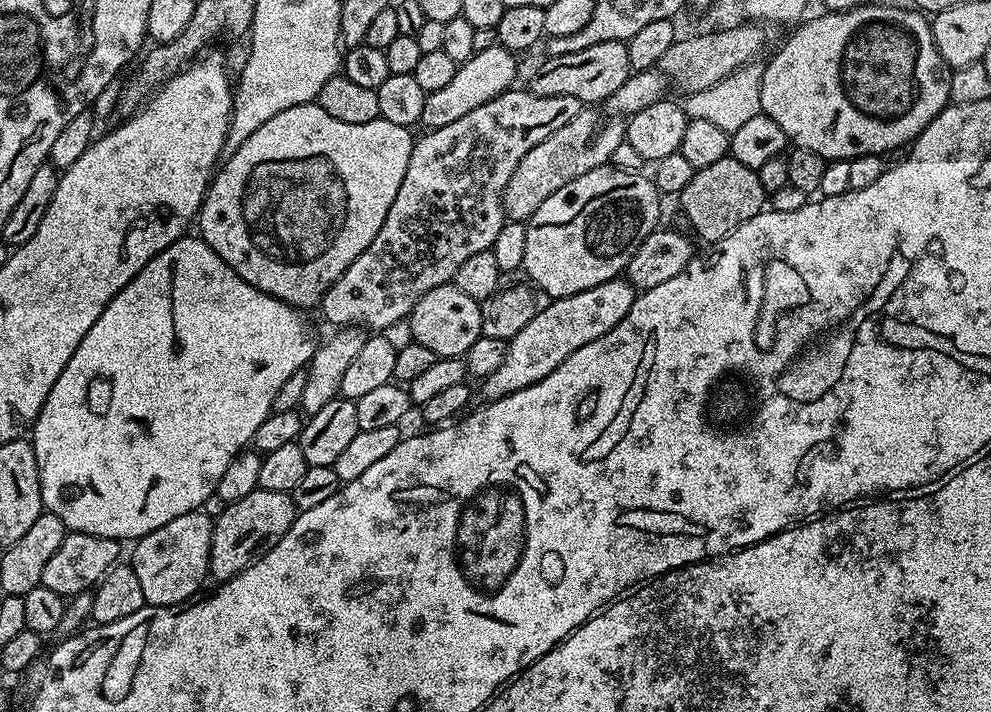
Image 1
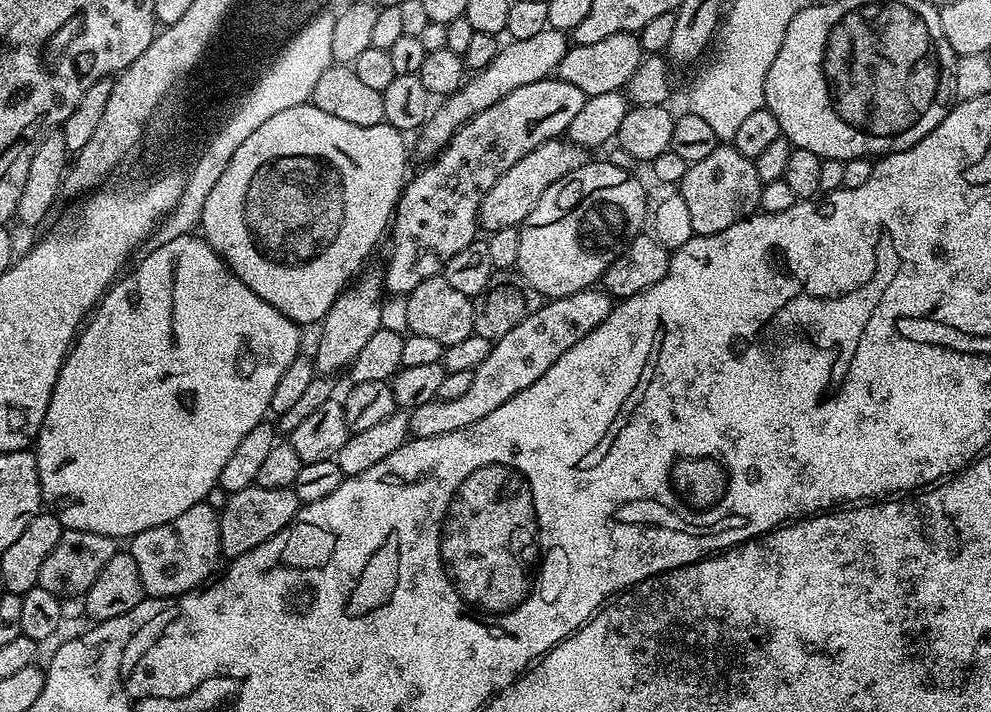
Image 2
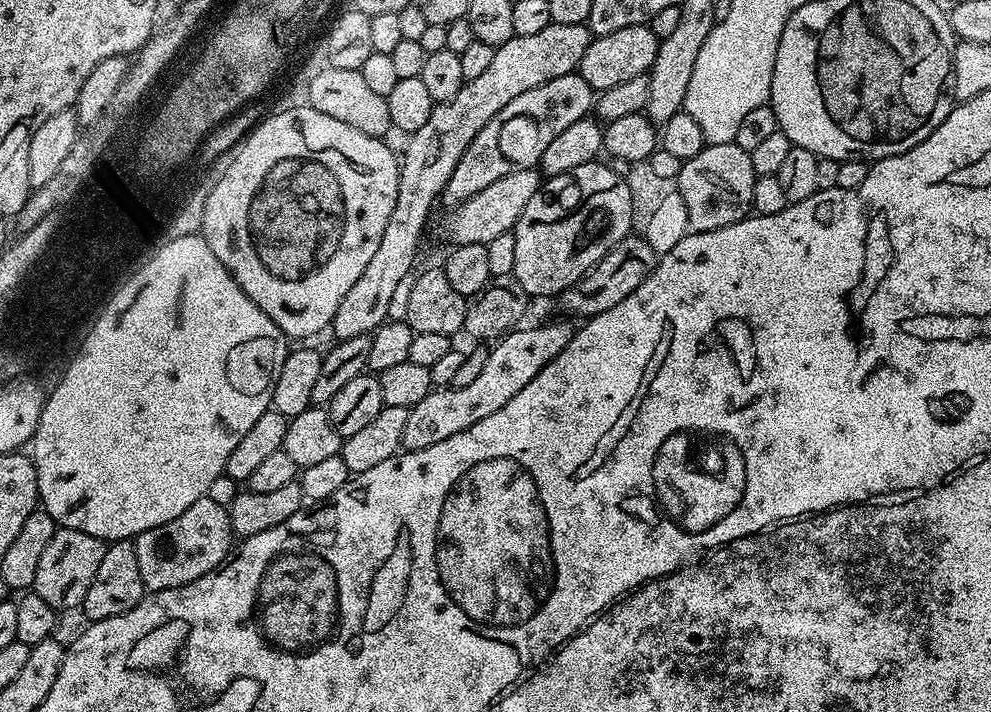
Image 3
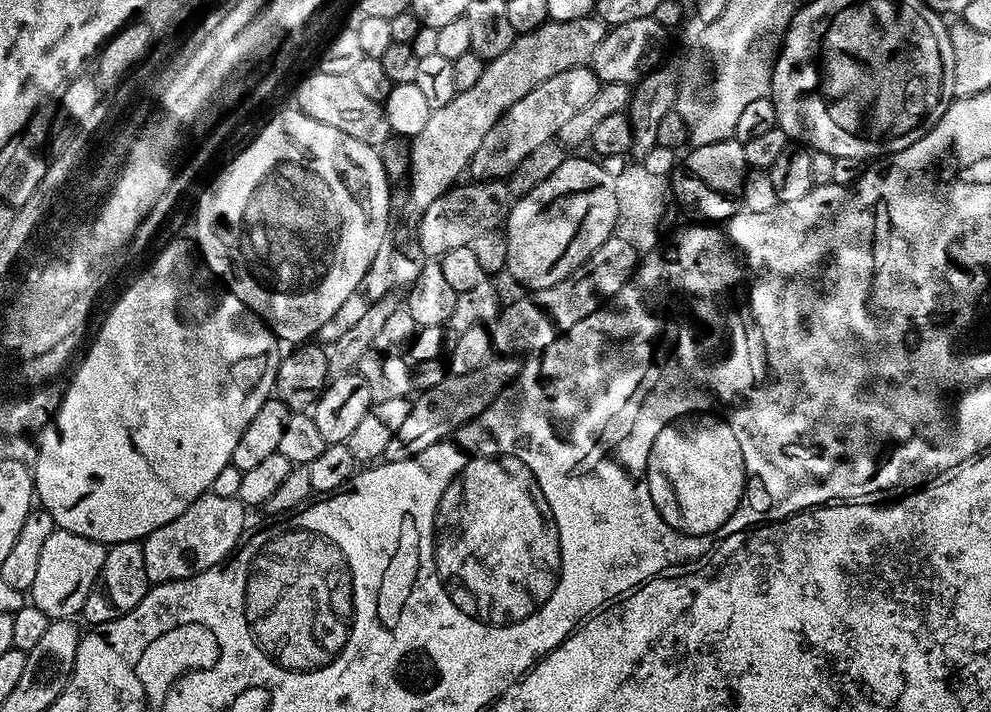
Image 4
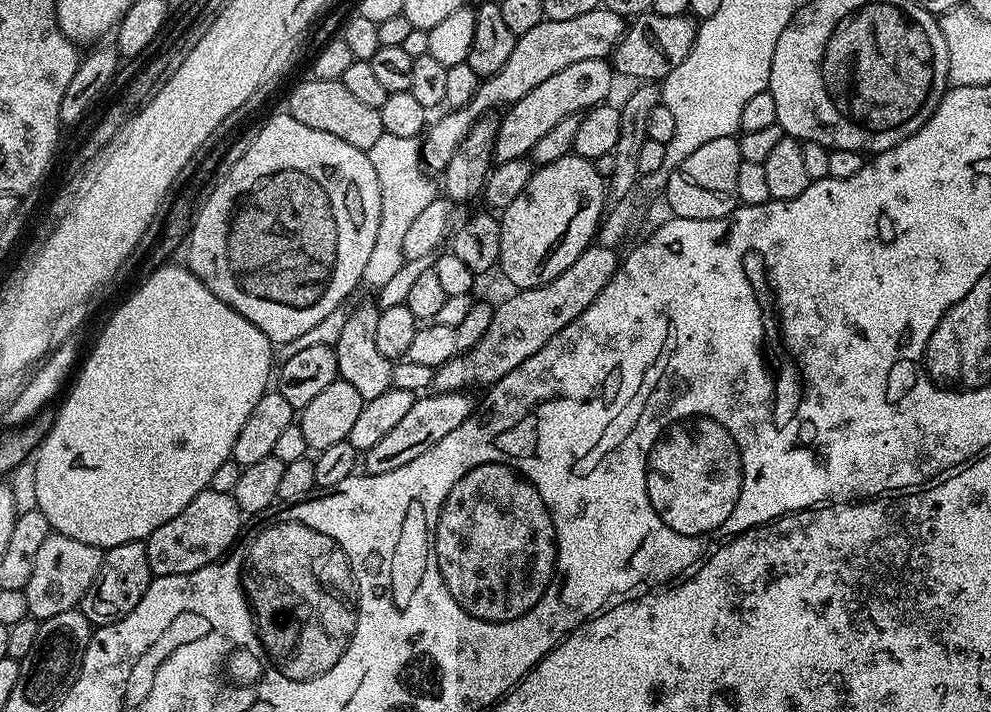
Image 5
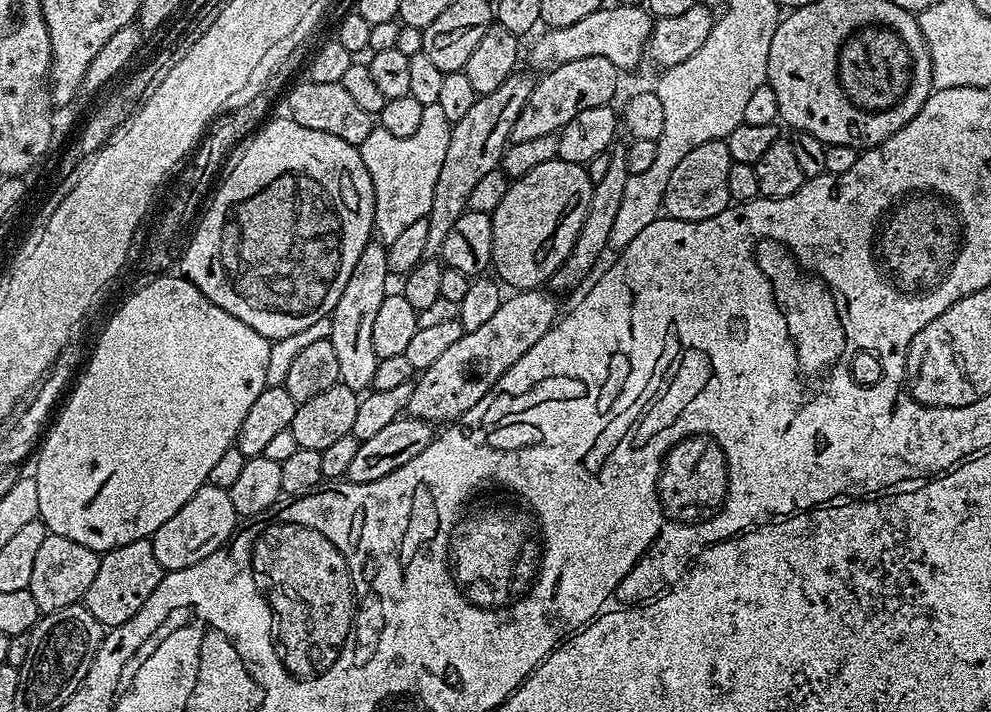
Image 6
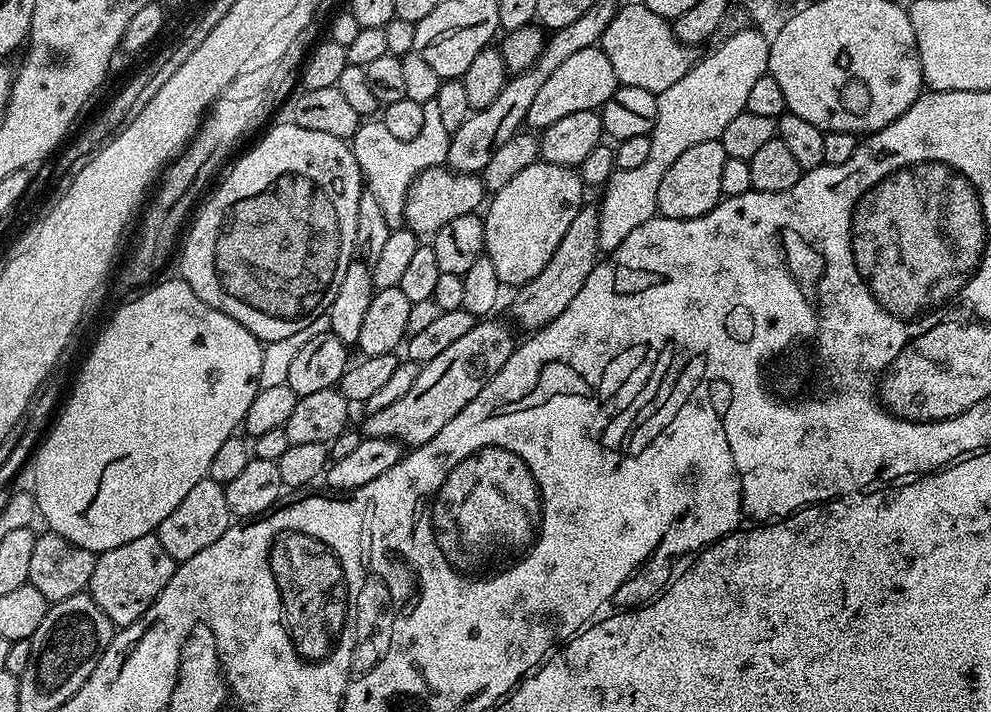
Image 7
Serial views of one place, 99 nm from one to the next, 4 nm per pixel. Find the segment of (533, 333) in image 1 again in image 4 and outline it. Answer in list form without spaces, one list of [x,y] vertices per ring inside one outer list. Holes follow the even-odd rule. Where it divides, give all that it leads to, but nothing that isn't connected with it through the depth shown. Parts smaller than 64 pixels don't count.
[[[512,354],[497,355],[470,374],[449,374],[445,380],[438,382],[438,386],[434,386],[434,390],[419,393],[412,400],[412,409],[406,422],[402,422],[398,434],[394,434],[386,446],[383,459],[387,462],[402,462],[406,458],[414,458],[414,454],[427,453],[440,440],[449,439],[466,422],[482,414],[482,410],[493,404],[497,396],[519,376],[522,364],[516,360],[519,359]]]

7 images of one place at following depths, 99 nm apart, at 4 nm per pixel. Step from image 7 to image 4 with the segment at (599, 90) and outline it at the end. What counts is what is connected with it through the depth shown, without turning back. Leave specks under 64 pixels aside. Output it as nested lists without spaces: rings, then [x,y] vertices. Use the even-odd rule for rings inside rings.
[[[591,67],[562,70],[562,74],[554,74],[554,78],[546,78],[542,86],[534,86],[526,98],[518,98],[494,126],[490,126],[490,134],[482,138],[482,146],[474,150],[474,158],[468,164],[471,179],[476,182],[485,180],[503,181],[512,175],[512,171],[526,158],[526,154],[538,150],[546,142],[559,137],[562,125],[572,115],[578,114],[598,94],[601,82],[592,72]]]

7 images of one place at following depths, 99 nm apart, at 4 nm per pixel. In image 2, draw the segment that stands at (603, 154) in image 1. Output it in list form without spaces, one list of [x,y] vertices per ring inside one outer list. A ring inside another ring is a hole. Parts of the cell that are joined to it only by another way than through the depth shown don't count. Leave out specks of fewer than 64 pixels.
[[[567,138],[547,140],[542,146],[530,150],[530,154],[526,154],[526,158],[514,162],[514,166],[510,166],[510,170],[506,170],[506,174],[502,174],[502,178],[498,178],[496,185],[486,194],[480,207],[479,227],[483,231],[485,228],[485,233],[491,234],[523,224],[524,219],[530,214],[530,210],[534,210],[534,206],[538,206],[538,198],[542,198],[542,194],[546,194],[546,190],[550,190],[550,186],[554,186],[554,182],[558,182],[558,178],[570,174],[585,163],[585,149],[579,148],[577,144],[573,144]]]

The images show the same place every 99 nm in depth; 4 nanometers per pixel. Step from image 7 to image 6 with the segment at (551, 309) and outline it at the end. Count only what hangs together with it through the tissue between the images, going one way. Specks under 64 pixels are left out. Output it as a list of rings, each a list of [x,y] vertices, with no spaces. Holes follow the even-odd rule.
[[[616,146],[611,149],[607,173],[597,184],[592,185],[590,210],[586,222],[574,242],[574,250],[570,250],[566,262],[562,262],[562,266],[558,266],[558,270],[552,275],[550,288],[553,293],[561,294],[560,292],[568,292],[571,288],[578,287],[588,275],[591,277],[597,271],[596,263],[599,262],[600,255],[606,250],[609,251],[610,230],[614,227],[614,217],[618,215],[618,206],[622,203],[622,190],[626,190],[626,182],[629,178],[626,166],[627,153],[627,147],[624,146],[621,148]]]

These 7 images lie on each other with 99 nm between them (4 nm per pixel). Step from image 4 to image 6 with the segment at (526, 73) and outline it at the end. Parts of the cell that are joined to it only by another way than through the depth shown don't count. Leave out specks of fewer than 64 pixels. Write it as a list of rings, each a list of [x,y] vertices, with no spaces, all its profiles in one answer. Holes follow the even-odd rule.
[[[636,4],[605,6],[594,10],[594,14],[586,14],[586,18],[574,22],[574,26],[541,31],[541,36],[528,52],[528,60],[537,73],[543,74],[553,72],[558,66],[566,66],[566,62],[578,62],[578,58],[606,58],[614,62],[621,73],[627,74],[631,68],[639,66],[640,59],[645,59],[653,23],[654,17],[647,7],[640,5],[639,8]]]

